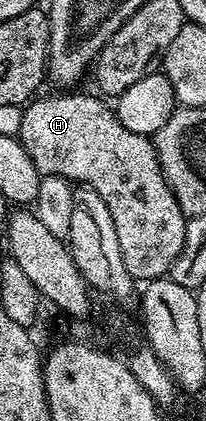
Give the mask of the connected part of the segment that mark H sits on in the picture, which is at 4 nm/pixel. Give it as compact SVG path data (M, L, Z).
M59 91L56 97L36 96L22 110L23 118L17 134L19 142L43 177L63 177L72 183L91 185L93 191L105 199L105 207L109 207L109 215L113 215L113 227L117 227L117 243L121 243L125 271L129 271L132 279L146 283L168 276L171 264L177 255L181 255L181 247L185 243L187 216L181 211L175 192L161 171L154 140L148 134L129 131L129 127L120 123L114 108L102 96L94 92L71 93L75 92Z

